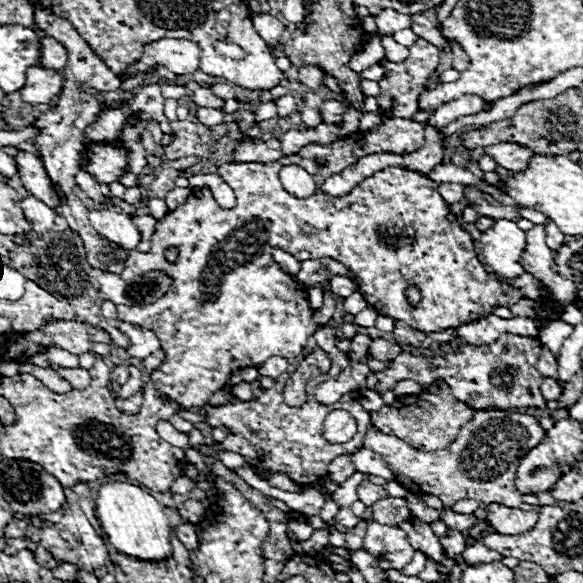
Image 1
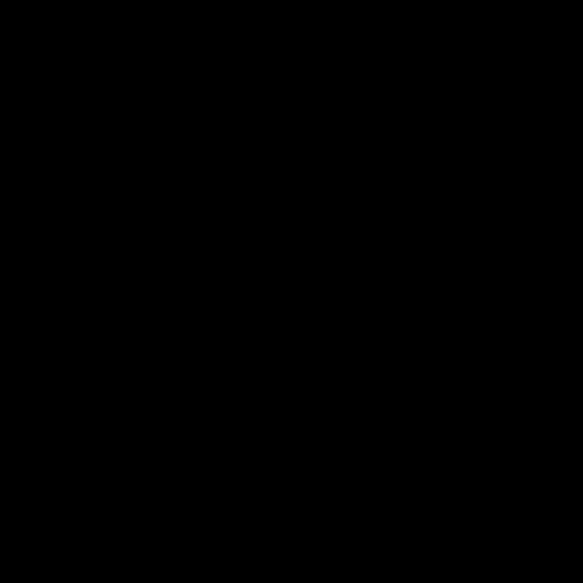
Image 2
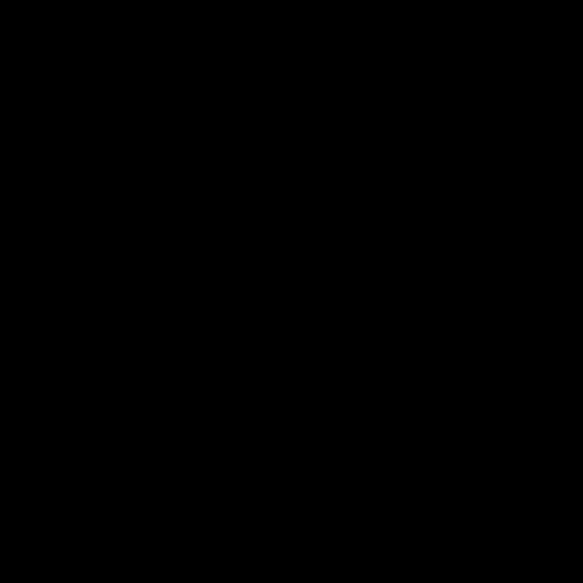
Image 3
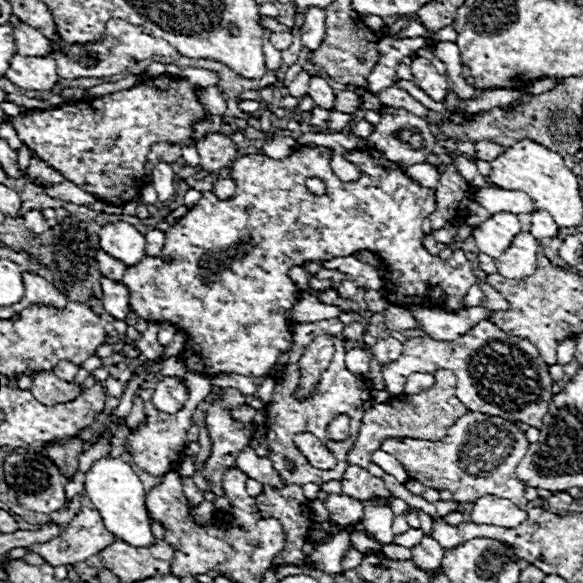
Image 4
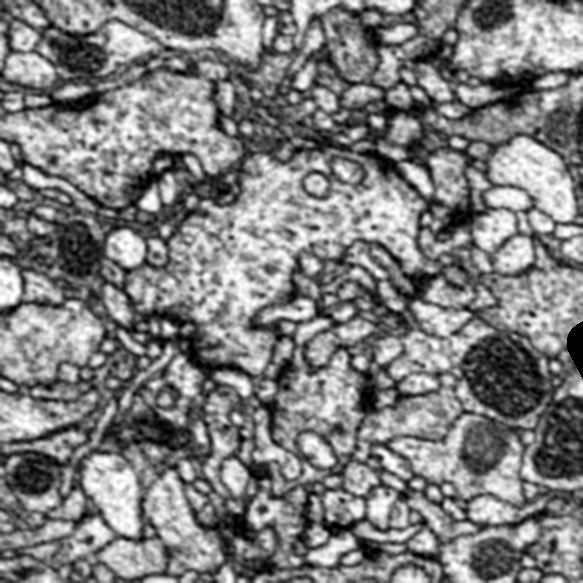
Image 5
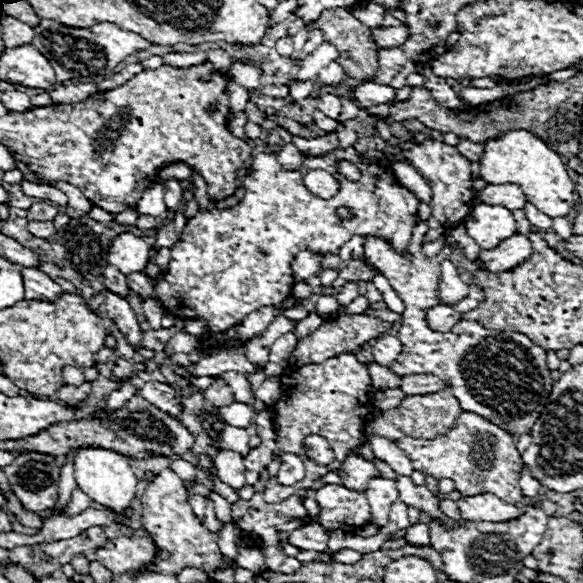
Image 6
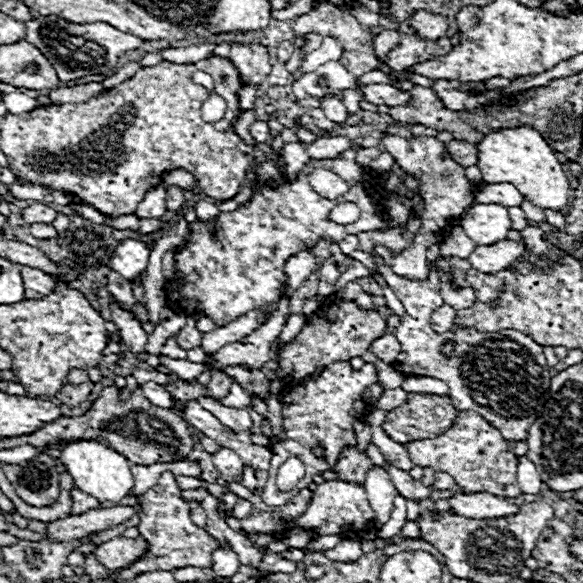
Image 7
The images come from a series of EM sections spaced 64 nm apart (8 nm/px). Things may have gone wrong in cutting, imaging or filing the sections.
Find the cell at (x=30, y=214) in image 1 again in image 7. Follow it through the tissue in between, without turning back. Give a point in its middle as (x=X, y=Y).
(x=39, y=231)

